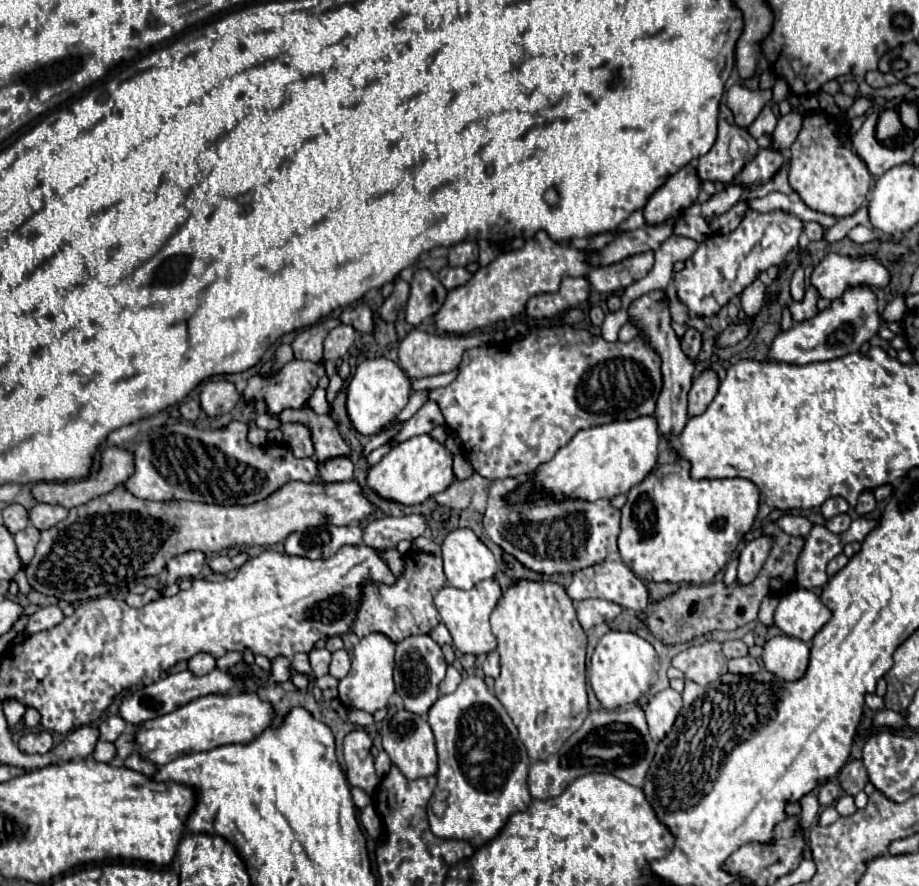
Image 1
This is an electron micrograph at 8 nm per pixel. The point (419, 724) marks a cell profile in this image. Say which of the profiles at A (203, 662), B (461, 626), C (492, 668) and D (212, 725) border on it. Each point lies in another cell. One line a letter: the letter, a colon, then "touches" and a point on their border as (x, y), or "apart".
A: apart
B: apart
C: apart
D: apart

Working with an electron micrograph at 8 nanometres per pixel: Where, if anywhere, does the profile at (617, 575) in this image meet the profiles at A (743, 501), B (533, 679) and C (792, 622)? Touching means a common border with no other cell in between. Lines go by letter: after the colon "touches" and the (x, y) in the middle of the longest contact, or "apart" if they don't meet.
A: touches (631, 569)
B: touches (569, 597)
C: apart

